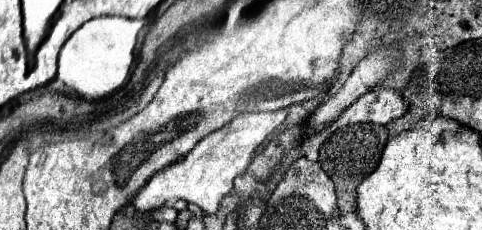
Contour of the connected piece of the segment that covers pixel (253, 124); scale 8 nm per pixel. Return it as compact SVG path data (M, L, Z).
M248 112L234 118L222 130L208 134L196 144L196 148L180 162L160 170L150 178L150 182L134 196L132 204L140 212L148 212L160 206L172 206L176 200L186 200L200 206L206 214L214 214L226 194L234 188L234 178L242 176L254 156L254 150L266 140L266 136L284 122L286 112Z

